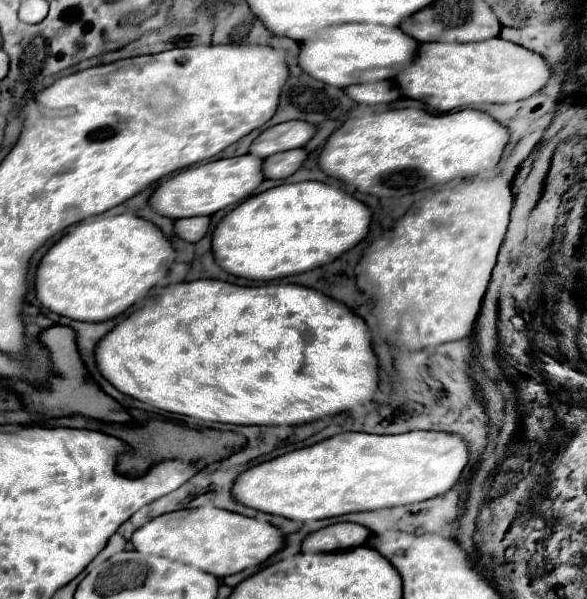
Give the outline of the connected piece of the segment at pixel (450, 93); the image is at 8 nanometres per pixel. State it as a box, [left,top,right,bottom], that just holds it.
[395,38,551,112]

